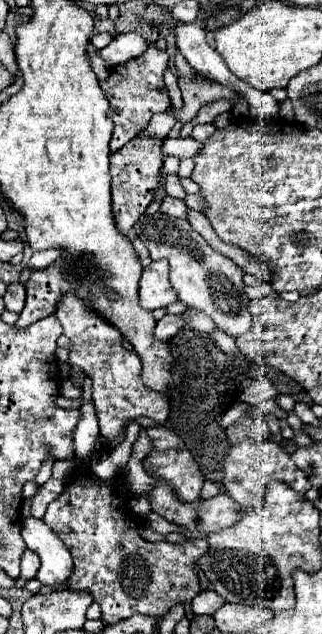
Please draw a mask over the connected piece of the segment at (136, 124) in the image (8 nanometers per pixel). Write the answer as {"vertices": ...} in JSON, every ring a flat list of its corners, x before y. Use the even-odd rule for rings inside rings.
{"vertices":[[148,45,144,55,134,57,126,63,114,65,110,69,110,77,106,81,100,81,100,87,110,101,108,117,114,123,112,153,124,147,130,139,134,139,150,123,154,113,166,111,170,107,170,97,168,97,168,91,162,79,162,73,166,67,168,67,168,53,156,49,154,45]]}

